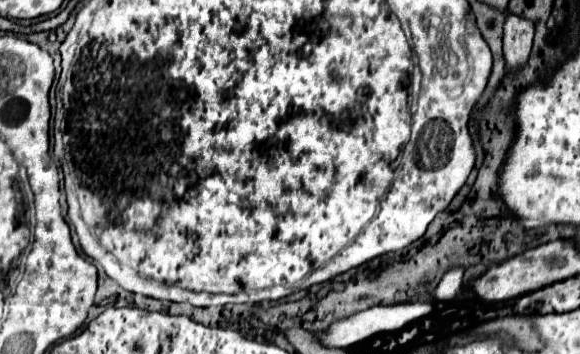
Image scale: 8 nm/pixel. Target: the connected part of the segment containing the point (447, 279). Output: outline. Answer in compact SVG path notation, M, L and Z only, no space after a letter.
M453 266L453 268L449 268L449 270L443 274L443 278L441 278L441 282L437 284L435 294L433 294L439 302L453 300L453 298L461 292L461 286L463 286L463 270L465 270L465 268L461 268L461 266Z

